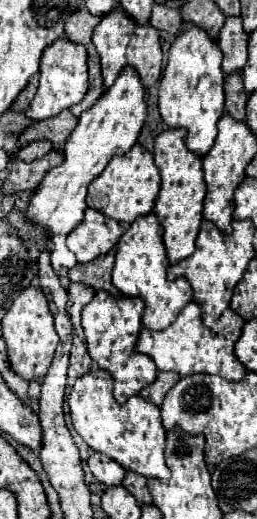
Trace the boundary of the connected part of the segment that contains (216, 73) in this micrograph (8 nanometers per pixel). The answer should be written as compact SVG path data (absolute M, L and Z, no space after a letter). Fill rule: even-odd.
M193 26L175 38L167 66L159 82L159 114L167 128L185 128L185 146L197 154L205 156L217 136L217 120L223 116L225 94L223 94L223 70L221 70L221 48L213 42L201 28Z

